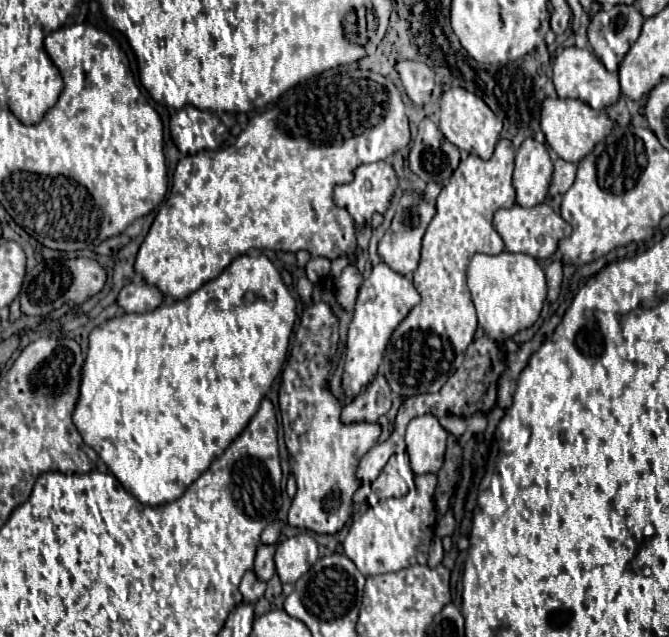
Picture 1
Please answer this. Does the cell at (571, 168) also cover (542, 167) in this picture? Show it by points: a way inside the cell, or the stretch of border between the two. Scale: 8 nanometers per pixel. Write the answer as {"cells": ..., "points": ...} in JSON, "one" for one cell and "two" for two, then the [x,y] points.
{"cells":"two","points":[[544,202],[552,181],[554,171],[554,159]]}

